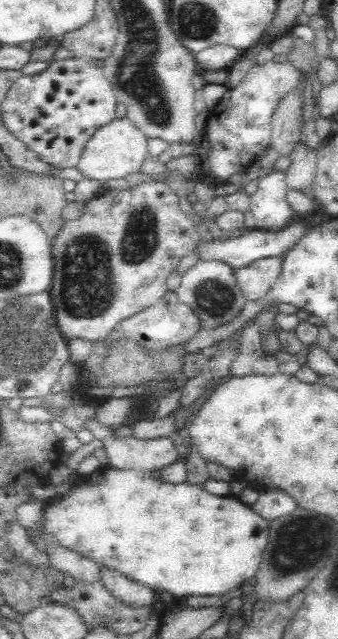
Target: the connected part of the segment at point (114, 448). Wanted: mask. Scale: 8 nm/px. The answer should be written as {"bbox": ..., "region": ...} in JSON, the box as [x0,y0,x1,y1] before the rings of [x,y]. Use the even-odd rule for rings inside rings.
{"bbox":[82,414,181,472],"region":[[[91,414],[90,418],[83,423],[82,429],[91,431],[96,439],[103,443],[103,449],[107,454],[109,464],[107,467],[119,470],[138,470],[143,472],[153,472],[164,469],[181,460],[175,443],[170,436],[153,439],[134,439],[131,437],[116,437],[115,433],[101,426],[99,421]]]}

